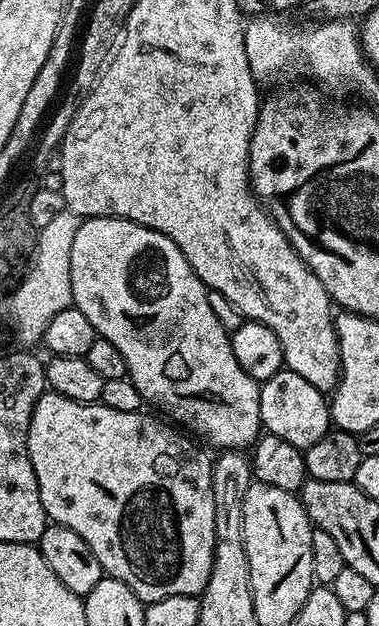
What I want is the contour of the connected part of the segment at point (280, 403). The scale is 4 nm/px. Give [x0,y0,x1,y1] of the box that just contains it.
[261,370,330,450]

